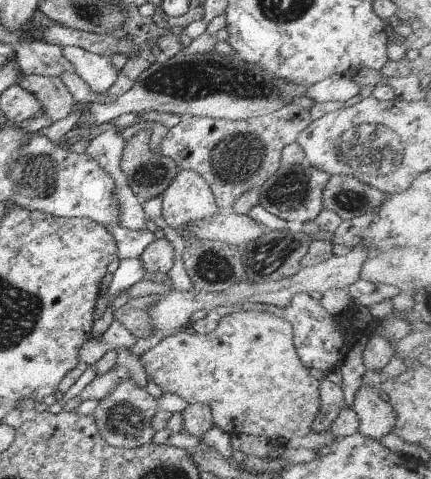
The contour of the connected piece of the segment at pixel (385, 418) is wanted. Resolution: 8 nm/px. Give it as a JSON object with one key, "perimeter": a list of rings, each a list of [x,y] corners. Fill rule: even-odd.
{"perimeter":[[[362,385],[356,392],[352,409],[360,419],[357,432],[366,439],[378,441],[392,432],[394,411],[390,403],[380,398],[380,393],[373,394],[370,388]]]}

